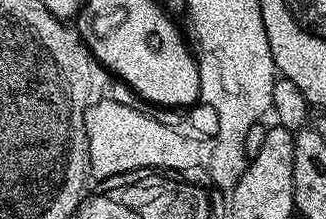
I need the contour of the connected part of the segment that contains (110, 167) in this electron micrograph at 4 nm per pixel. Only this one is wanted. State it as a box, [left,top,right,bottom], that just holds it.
[85,98,206,179]

